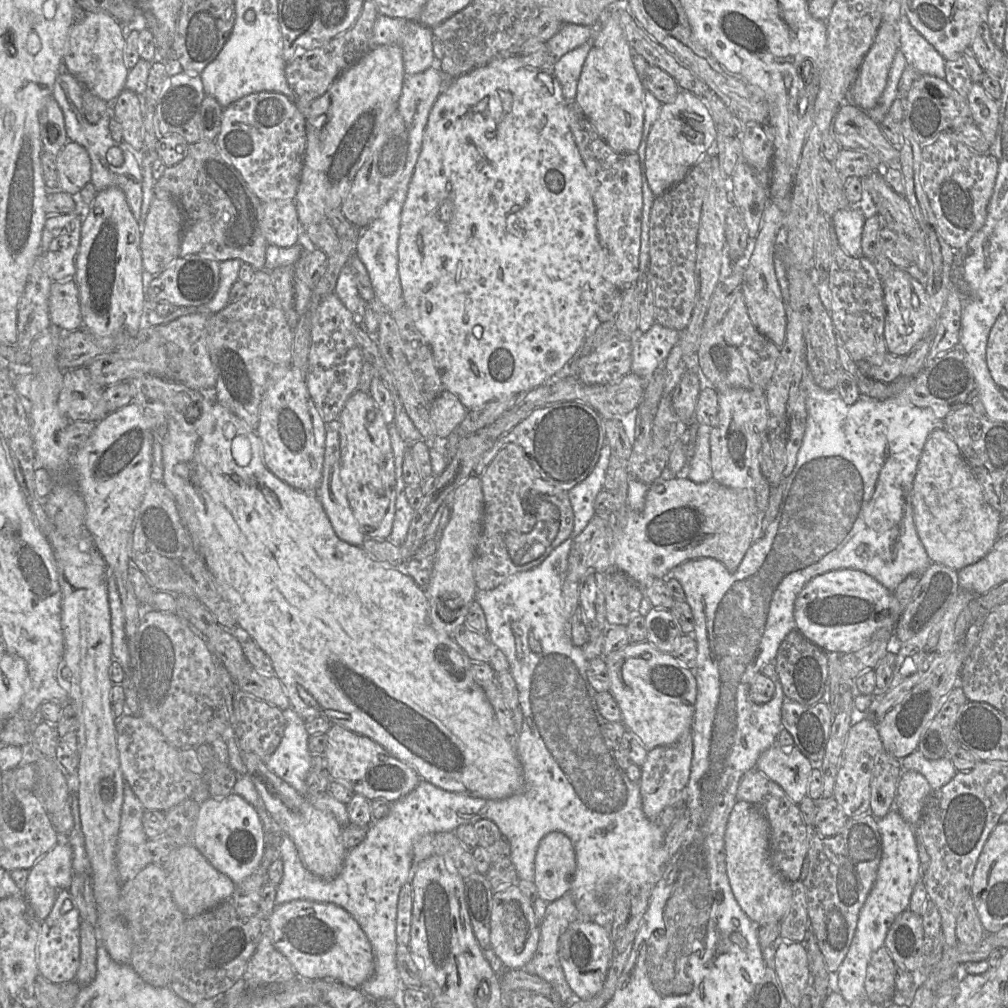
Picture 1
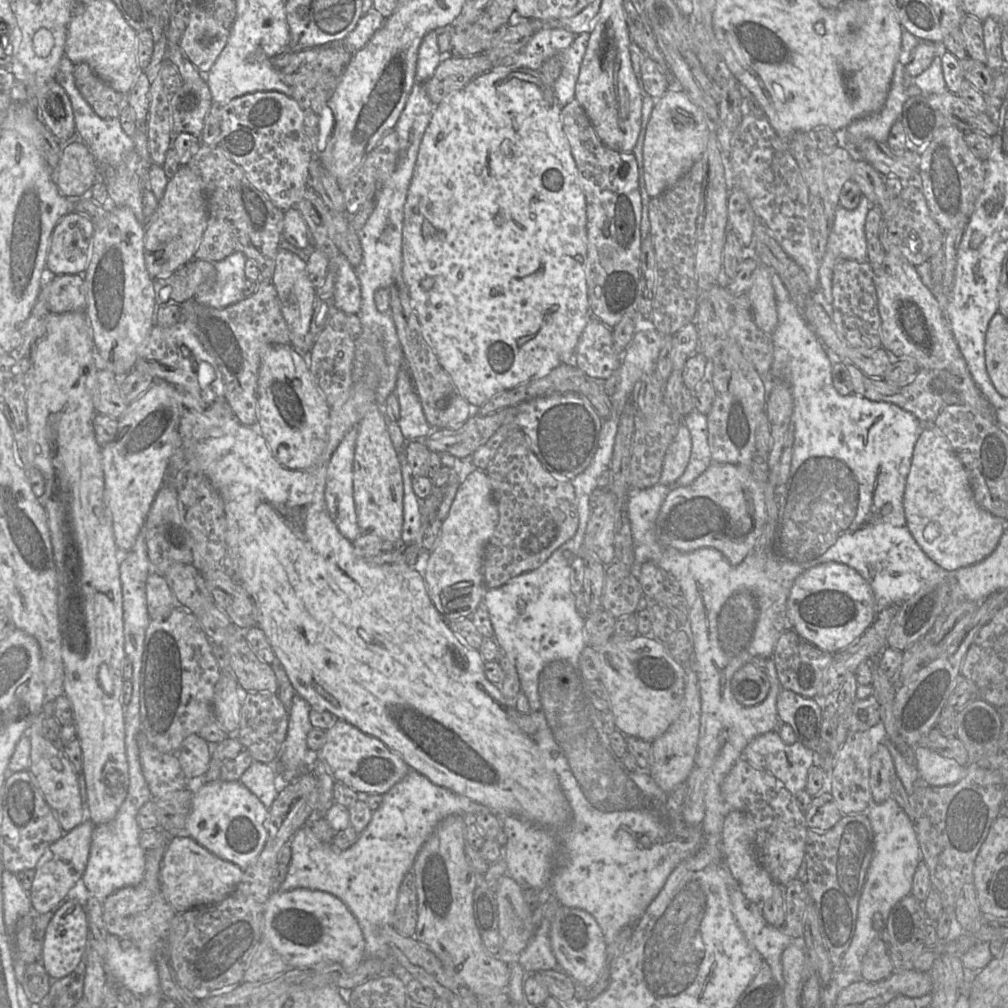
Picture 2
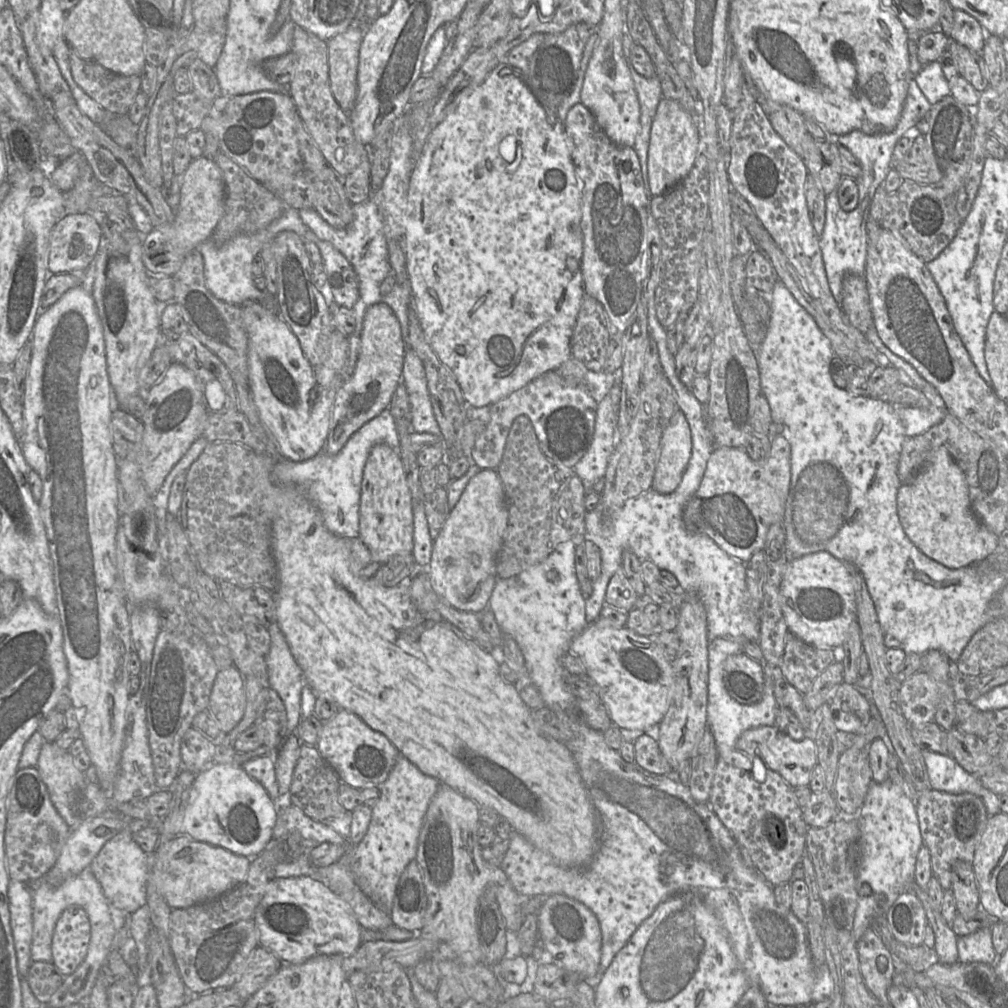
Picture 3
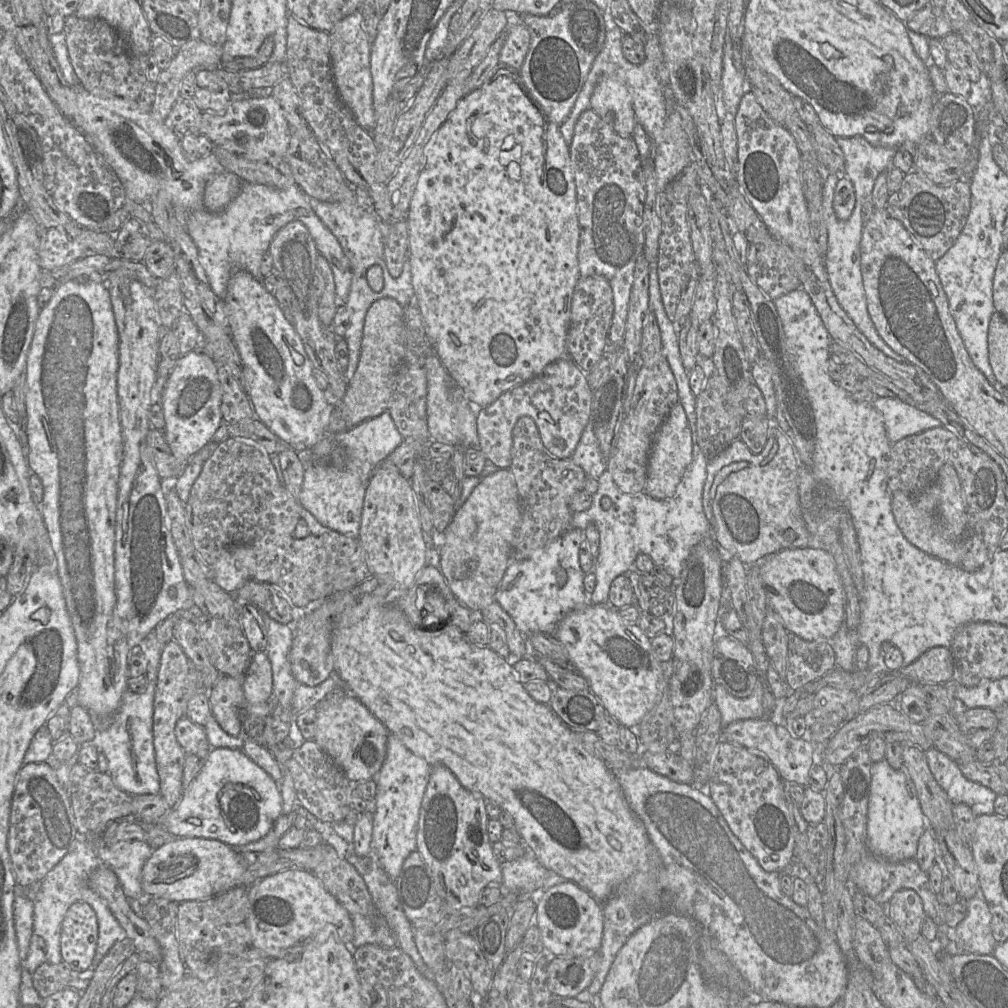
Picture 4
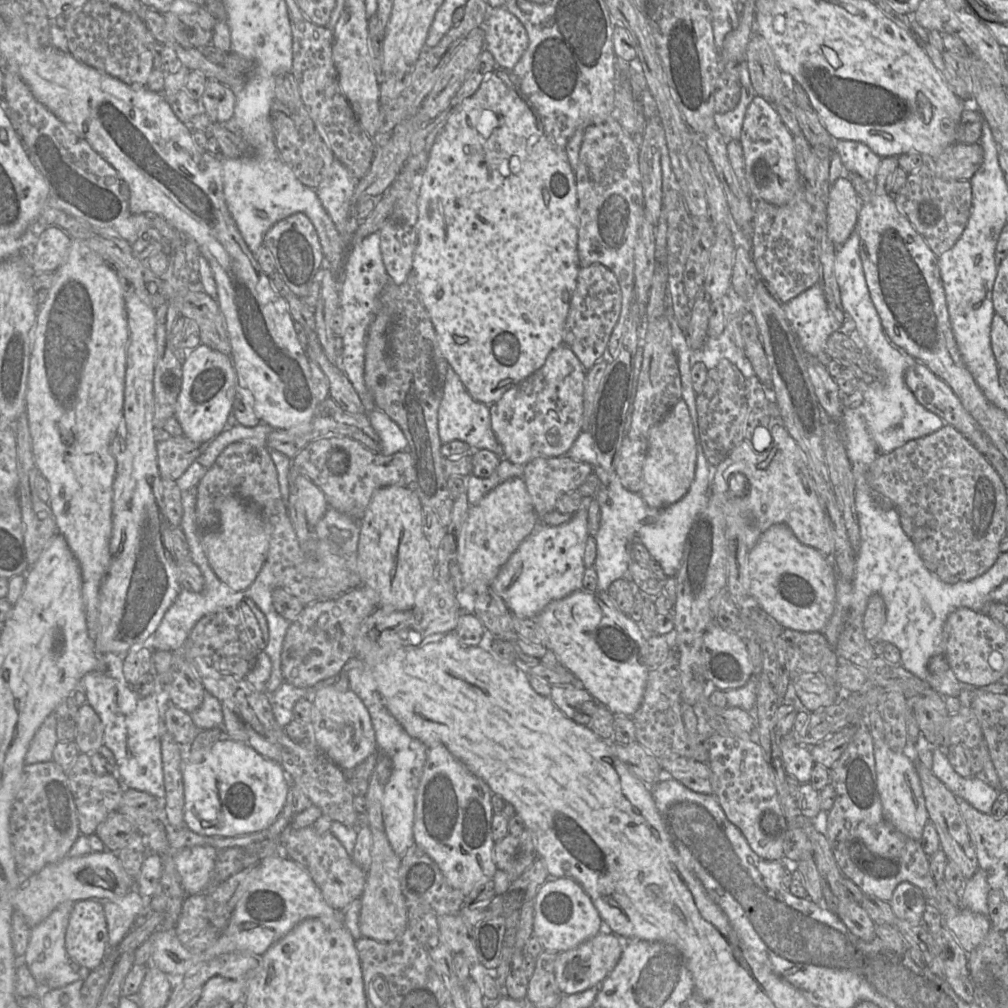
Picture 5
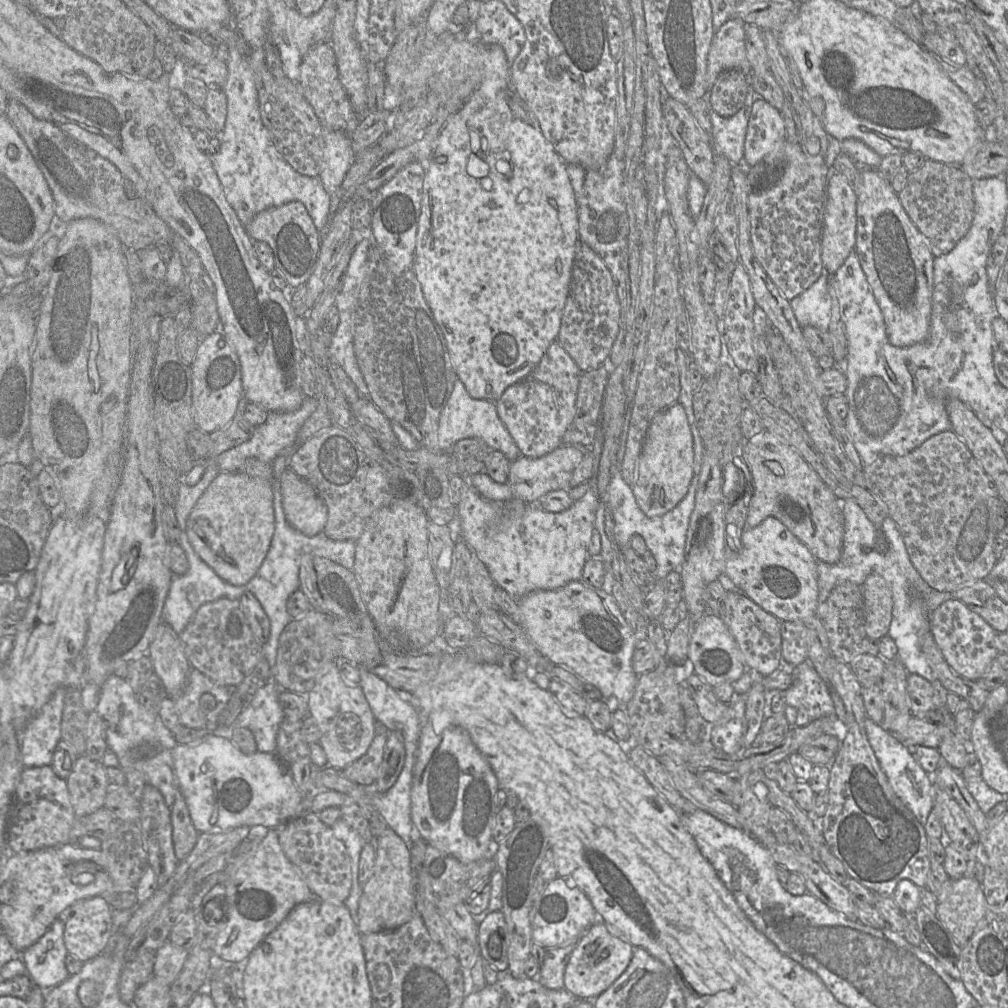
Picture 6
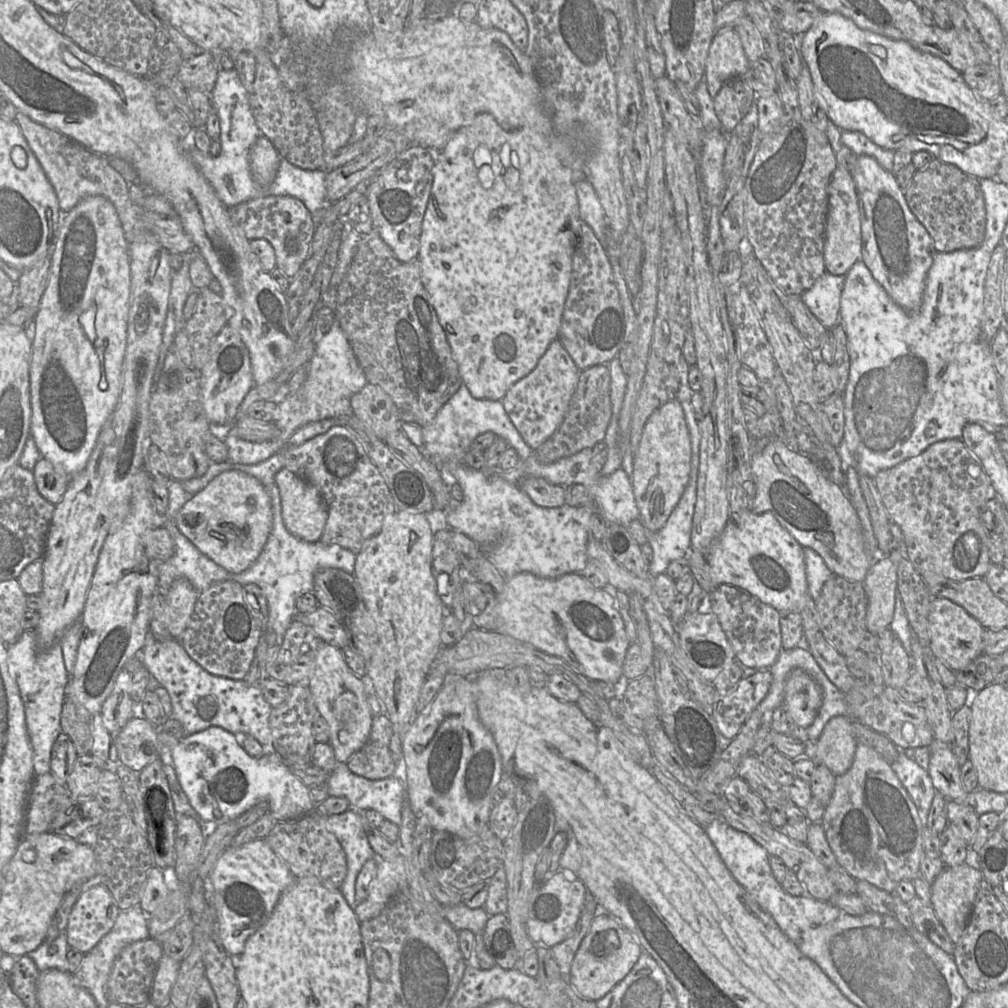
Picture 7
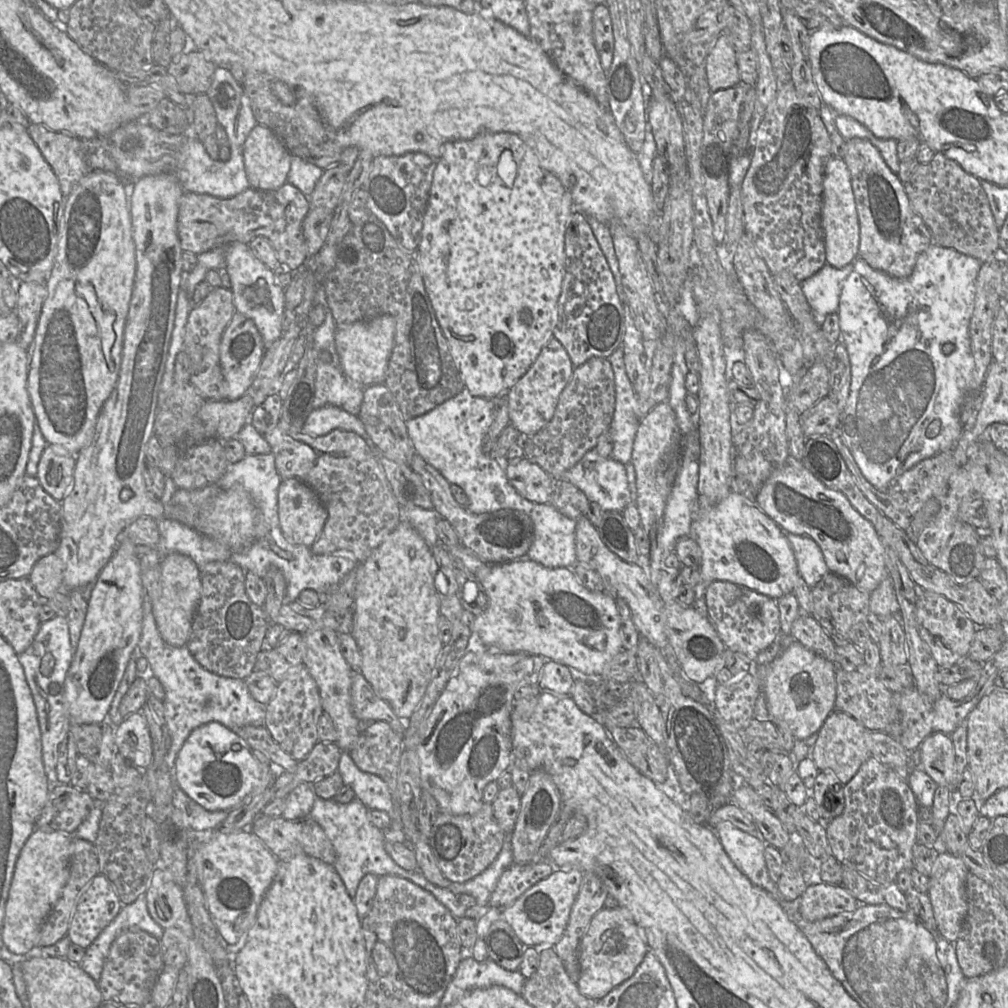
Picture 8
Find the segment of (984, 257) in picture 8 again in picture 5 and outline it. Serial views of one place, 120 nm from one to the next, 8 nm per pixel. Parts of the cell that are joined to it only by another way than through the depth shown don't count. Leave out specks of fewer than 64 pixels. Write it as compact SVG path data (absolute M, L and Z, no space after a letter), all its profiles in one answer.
M922 155L923 164L915 172L908 173L905 185L893 194L899 210L909 219L915 230L924 238L933 253L939 258L950 250L961 237L968 223L972 207L972 186L969 180L943 180L933 171L934 157Z

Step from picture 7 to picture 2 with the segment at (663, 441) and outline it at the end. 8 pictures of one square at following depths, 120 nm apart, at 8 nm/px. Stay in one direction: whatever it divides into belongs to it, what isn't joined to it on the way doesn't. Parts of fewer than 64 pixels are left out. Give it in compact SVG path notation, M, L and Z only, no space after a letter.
M683 423L665 454L660 484L673 484L683 475L690 460L691 449L691 435Z

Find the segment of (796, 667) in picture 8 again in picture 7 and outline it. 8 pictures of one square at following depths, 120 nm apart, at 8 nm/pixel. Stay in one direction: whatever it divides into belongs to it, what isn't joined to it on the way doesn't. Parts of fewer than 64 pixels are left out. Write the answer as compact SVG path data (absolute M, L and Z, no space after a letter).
M800 668L792 670L785 681L784 701L781 706L787 718L798 726L810 726L822 705L820 685Z

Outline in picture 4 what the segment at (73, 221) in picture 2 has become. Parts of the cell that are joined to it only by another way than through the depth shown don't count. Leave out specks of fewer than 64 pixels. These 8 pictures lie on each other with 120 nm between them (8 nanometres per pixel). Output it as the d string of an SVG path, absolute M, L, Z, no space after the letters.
M62 226L42 232L38 262L42 270L54 270L90 253L83 240L70 236Z

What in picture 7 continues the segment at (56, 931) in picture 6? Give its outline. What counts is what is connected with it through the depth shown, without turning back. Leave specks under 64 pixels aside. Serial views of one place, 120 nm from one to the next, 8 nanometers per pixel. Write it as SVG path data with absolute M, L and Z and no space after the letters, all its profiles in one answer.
M64 931L53 940L44 940L30 953L30 957L40 972L49 969L68 972L68 949L67 936Z

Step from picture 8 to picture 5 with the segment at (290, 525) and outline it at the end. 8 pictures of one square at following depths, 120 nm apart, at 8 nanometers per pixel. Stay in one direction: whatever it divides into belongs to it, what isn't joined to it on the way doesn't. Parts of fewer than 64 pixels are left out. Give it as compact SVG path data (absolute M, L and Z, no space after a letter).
M297 474L295 487L303 504L308 524L315 528L328 508L324 493L306 476Z

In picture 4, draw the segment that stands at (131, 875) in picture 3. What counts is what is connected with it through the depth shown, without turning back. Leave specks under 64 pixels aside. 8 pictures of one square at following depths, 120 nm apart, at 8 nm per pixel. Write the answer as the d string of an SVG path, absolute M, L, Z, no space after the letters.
M119 841L112 845L100 844L97 856L115 872L128 900L139 900L144 895L142 869L154 850L146 841Z

